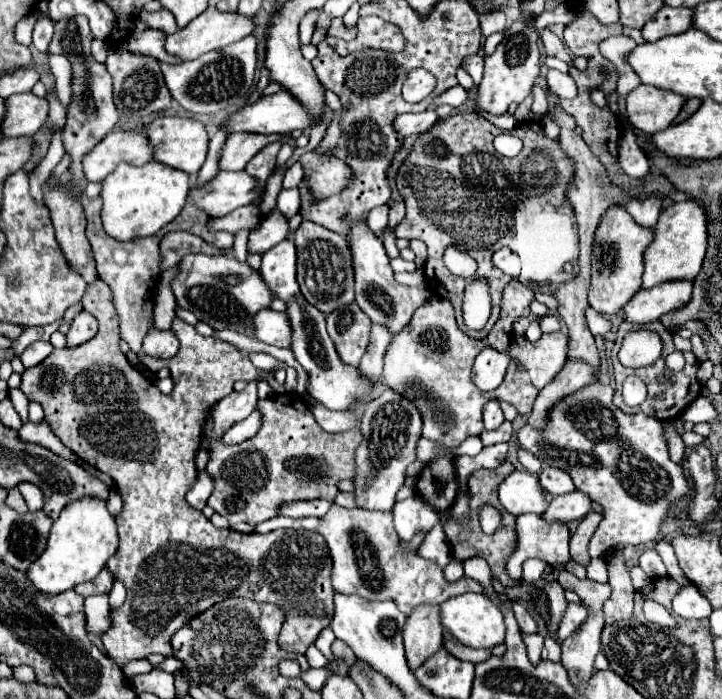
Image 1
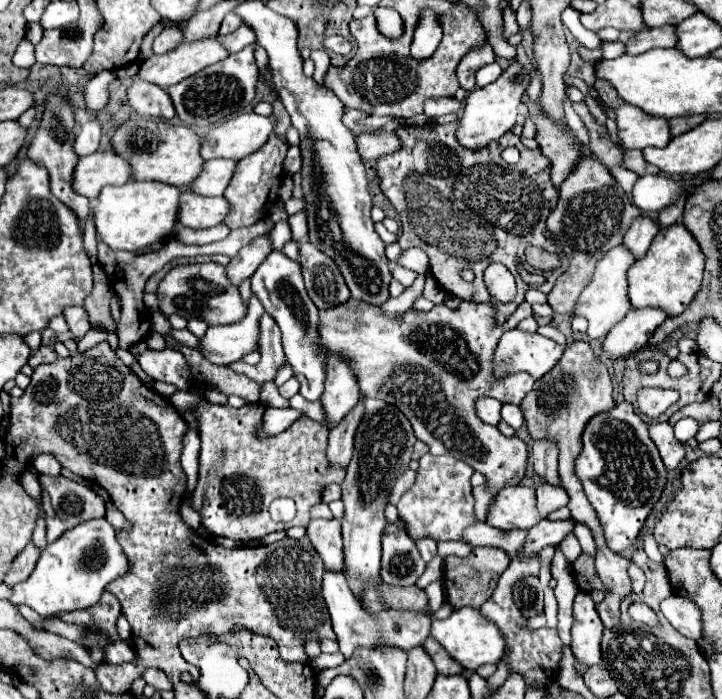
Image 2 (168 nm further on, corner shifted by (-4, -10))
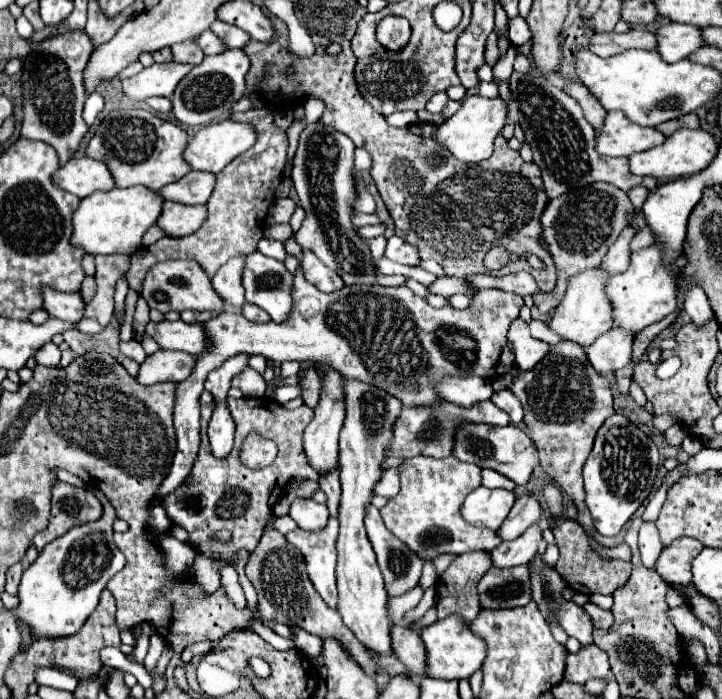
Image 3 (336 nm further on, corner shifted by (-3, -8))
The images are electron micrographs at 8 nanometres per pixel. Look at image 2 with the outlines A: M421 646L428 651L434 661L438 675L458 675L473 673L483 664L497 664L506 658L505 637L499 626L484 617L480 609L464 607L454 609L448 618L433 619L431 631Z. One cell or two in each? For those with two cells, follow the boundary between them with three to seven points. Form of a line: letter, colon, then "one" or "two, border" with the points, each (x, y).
A: two, border (430, 635), (449, 653), (466, 672)

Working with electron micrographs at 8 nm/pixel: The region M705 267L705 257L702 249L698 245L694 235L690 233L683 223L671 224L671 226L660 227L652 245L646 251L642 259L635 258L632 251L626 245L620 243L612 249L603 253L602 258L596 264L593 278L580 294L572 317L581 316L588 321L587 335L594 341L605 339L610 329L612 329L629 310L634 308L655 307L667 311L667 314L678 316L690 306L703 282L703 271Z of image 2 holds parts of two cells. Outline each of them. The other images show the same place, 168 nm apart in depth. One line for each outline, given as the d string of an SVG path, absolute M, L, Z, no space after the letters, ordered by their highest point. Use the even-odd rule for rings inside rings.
M683 223L660 227L642 259L628 269L628 296L634 308L655 307L678 316L690 306L703 282L705 257L694 235Z
M620 243L603 253L596 264L593 278L580 294L572 317L581 316L588 321L587 335L594 341L605 339L612 329L631 310L632 303L628 296L628 269L635 265L637 258L626 245Z

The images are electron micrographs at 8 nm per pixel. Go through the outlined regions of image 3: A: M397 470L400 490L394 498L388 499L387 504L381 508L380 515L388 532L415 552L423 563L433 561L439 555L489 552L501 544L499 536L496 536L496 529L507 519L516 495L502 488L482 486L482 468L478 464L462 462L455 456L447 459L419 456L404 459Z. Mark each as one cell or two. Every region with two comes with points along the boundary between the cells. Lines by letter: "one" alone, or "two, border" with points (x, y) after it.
A: two, border (481, 486), (476, 487), (462, 501), (459, 514), (471, 524), (495, 531)

